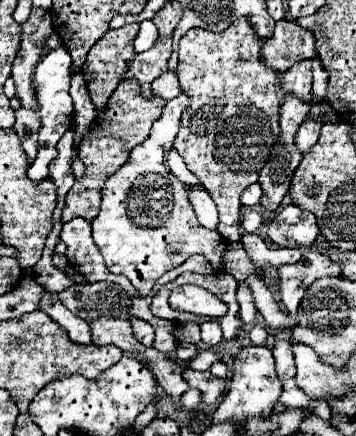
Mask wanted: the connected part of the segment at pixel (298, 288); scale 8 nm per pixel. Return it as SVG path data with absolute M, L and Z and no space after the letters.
M306 251L298 263L278 267L278 293L290 319L296 319L296 311L306 289L326 275L338 277L340 265L320 251Z

